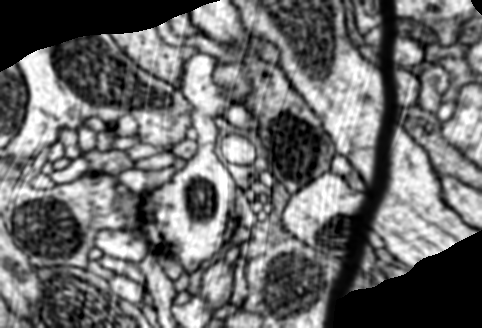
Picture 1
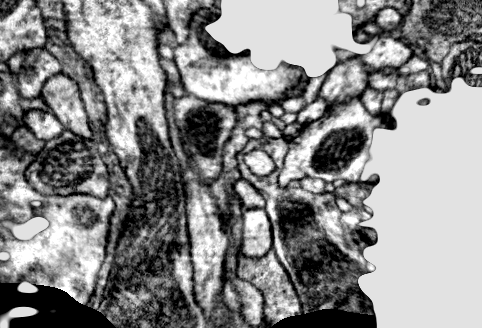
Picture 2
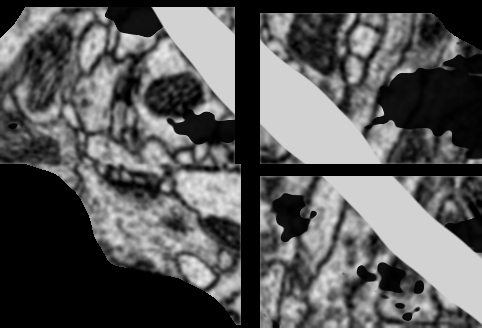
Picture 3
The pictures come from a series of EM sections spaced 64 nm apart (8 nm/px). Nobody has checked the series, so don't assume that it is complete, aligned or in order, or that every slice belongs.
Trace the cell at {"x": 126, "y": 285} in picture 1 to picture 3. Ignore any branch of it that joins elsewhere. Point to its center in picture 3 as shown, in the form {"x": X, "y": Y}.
{"x": 92, "y": 44}

